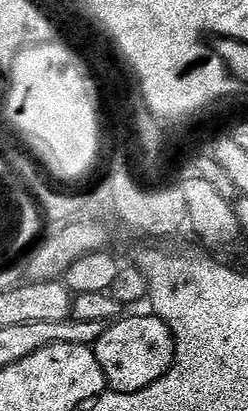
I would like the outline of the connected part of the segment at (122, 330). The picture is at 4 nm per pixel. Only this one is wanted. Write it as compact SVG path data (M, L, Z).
M121 317L111 323L96 342L96 359L102 368L109 391L118 394L138 392L154 384L172 367L176 355L176 342L172 339L170 328L158 317L147 317Z

